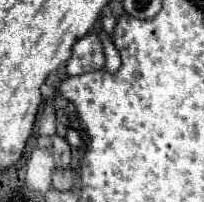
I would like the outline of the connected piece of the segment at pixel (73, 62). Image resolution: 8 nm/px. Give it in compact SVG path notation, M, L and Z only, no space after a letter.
M89 33L73 45L73 55L65 65L65 73L73 77L87 71L97 71L103 65L105 65L105 57L103 57L101 41L97 35Z

